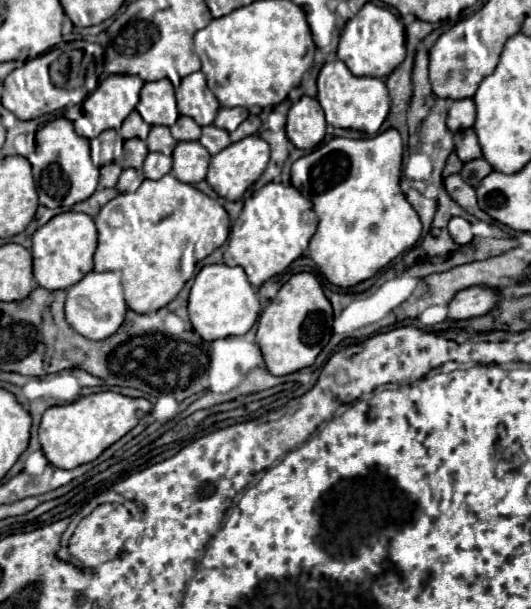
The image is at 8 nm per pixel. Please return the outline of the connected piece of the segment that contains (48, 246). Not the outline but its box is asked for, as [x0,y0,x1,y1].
[32,212,96,290]

